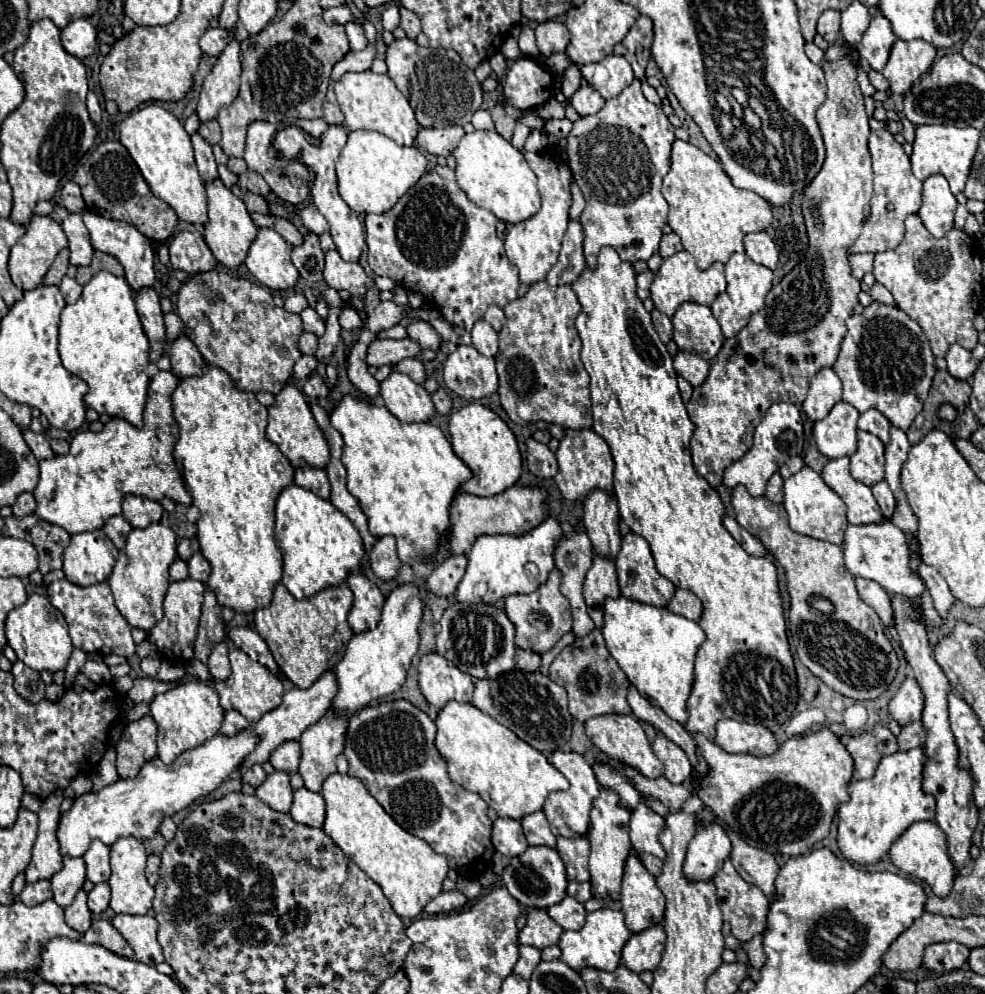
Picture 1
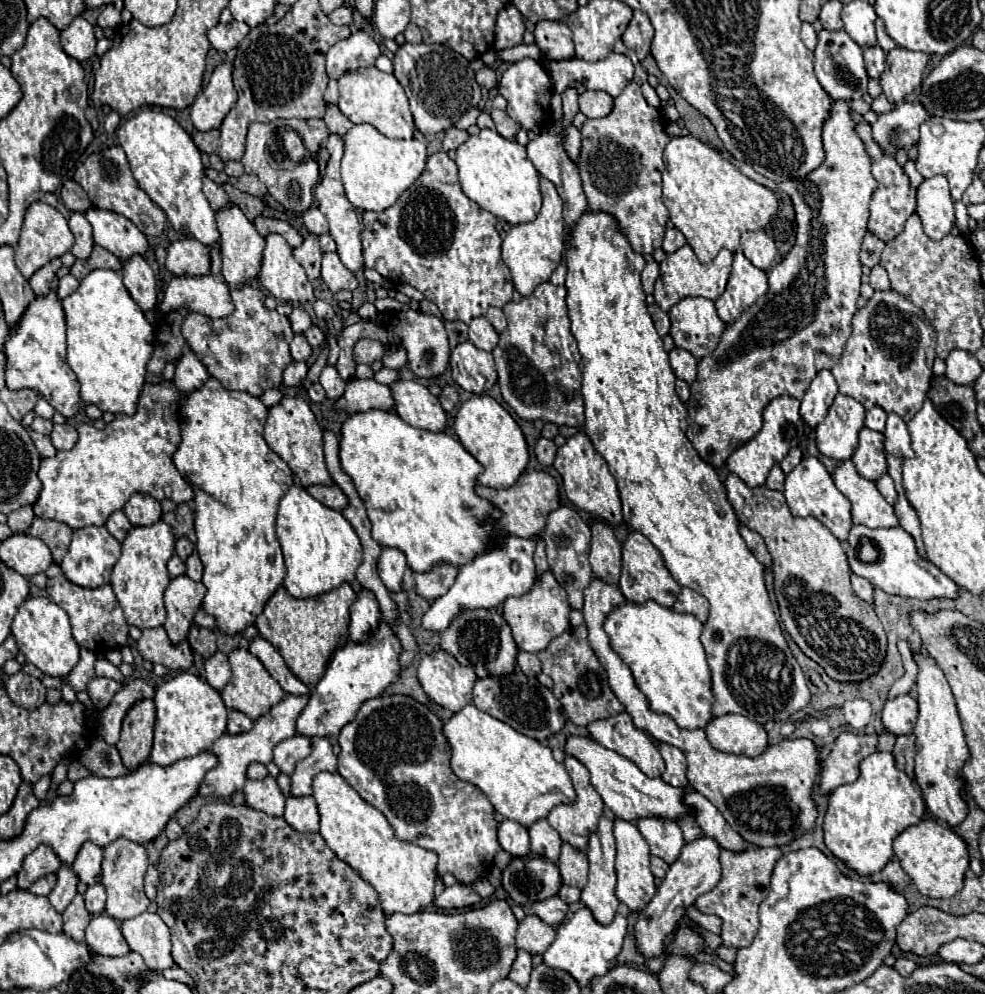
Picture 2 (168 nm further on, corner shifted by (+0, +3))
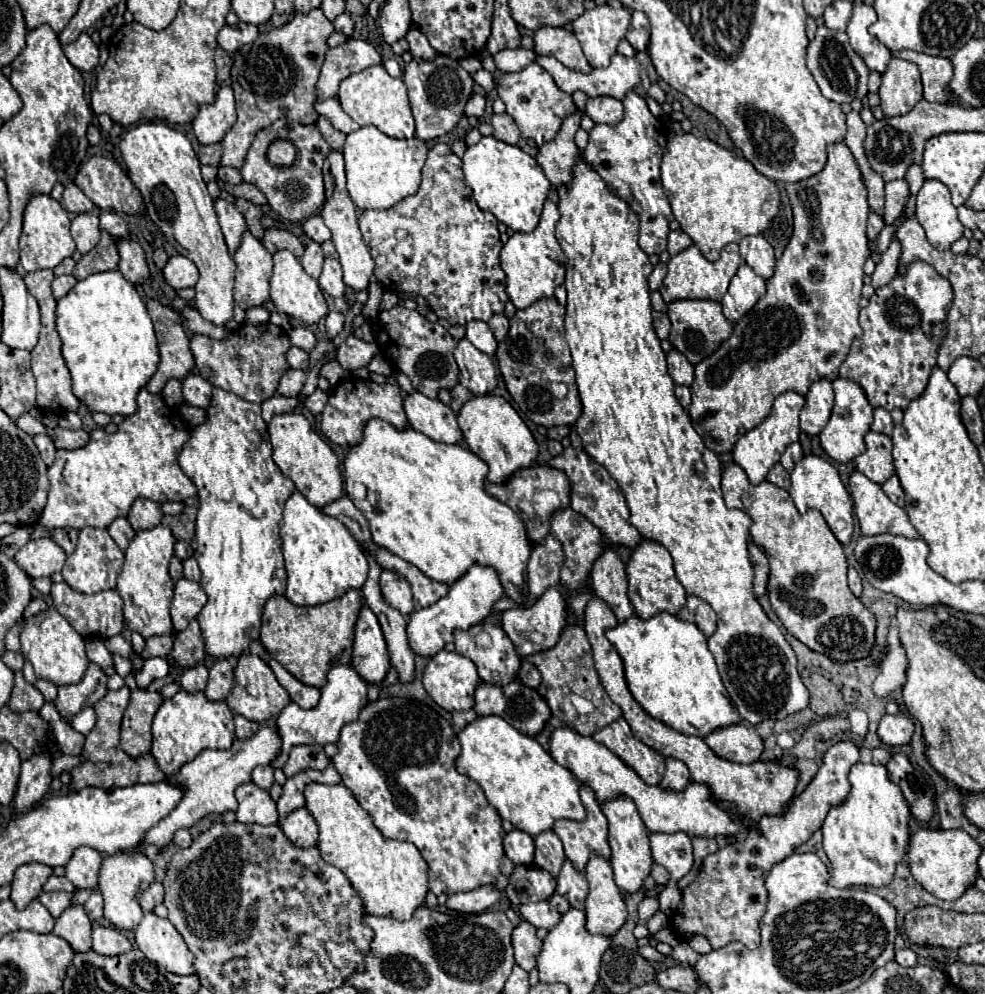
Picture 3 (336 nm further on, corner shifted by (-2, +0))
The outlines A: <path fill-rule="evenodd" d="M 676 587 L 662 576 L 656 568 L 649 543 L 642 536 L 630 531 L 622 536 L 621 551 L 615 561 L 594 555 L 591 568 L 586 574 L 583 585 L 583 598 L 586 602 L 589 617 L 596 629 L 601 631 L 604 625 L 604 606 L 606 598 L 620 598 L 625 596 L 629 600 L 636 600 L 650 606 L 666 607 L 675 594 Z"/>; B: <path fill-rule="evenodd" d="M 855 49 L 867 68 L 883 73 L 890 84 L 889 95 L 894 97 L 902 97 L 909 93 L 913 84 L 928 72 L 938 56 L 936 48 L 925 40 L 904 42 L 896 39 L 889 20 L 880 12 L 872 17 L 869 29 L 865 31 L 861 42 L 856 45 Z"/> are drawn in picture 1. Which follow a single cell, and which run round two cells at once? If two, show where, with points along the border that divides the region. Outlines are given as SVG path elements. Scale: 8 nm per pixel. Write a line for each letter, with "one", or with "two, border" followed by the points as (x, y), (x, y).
A: two, border (614, 561), (619, 591), (622, 594)
B: two, border (896, 39), (892, 43), (882, 71)

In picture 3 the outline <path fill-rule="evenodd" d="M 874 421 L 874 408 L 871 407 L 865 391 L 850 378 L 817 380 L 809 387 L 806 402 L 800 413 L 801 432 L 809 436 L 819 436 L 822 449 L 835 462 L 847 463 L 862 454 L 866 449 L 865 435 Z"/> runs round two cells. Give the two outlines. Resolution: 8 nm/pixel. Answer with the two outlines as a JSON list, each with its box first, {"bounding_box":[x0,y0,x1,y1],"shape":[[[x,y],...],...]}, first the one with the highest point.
[{"bounding_box":[818,378,874,463],"shape":[[[850,378],[832,380],[834,405],[831,416],[823,431],[818,434],[822,449],[835,462],[847,463],[862,454],[866,449],[865,435],[869,433],[874,421],[874,408],[871,407],[865,391]]]},{"bounding_box":[800,380,834,436],"shape":[[[817,380],[809,387],[806,402],[800,413],[801,432],[809,436],[818,436],[831,416],[834,405],[832,381]]]}]

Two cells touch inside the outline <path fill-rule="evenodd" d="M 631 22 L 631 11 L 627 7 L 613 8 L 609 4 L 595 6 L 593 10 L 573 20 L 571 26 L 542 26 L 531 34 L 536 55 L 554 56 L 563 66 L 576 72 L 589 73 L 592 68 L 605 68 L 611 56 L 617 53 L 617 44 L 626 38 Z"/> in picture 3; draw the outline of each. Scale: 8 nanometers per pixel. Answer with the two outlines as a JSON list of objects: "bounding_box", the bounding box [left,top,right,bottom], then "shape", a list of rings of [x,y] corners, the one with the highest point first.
[{"bounding_box":[571,4,631,68],"shape":[[[609,4],[595,6],[593,10],[585,10],[585,13],[578,16],[571,23],[571,29],[575,34],[583,54],[587,57],[592,68],[605,68],[609,65],[611,56],[617,53],[617,44],[626,38],[627,29],[631,22],[631,11],[627,7],[613,8]]]},{"bounding_box":[531,26,592,72],"shape":[[[542,26],[531,37],[536,55],[554,56],[563,66],[576,72],[591,72],[592,66],[571,27]]]}]

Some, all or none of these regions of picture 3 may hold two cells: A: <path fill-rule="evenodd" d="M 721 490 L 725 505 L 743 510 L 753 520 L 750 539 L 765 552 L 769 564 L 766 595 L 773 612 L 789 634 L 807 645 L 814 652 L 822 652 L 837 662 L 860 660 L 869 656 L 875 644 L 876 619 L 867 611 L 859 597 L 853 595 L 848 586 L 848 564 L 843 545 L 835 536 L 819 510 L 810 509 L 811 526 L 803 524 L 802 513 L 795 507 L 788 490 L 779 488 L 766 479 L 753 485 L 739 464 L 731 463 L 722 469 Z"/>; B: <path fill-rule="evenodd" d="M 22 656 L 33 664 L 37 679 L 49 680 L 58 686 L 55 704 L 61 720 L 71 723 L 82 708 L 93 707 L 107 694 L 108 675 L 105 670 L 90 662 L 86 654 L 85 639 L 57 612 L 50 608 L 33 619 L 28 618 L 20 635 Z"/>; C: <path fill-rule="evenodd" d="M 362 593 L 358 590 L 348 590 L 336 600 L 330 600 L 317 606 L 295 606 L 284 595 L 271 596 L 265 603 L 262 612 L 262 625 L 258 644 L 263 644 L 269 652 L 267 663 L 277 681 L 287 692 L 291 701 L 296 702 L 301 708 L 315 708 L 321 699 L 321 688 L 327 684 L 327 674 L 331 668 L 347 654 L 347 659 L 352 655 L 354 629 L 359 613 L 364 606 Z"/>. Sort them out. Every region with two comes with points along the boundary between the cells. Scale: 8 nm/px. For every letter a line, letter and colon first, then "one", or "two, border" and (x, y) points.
A: one
B: two, border (90, 662), (77, 683), (61, 684), (58, 687)
C: two, border (269, 658), (271, 657), (278, 661), (304, 683), (314, 685), (320, 689)

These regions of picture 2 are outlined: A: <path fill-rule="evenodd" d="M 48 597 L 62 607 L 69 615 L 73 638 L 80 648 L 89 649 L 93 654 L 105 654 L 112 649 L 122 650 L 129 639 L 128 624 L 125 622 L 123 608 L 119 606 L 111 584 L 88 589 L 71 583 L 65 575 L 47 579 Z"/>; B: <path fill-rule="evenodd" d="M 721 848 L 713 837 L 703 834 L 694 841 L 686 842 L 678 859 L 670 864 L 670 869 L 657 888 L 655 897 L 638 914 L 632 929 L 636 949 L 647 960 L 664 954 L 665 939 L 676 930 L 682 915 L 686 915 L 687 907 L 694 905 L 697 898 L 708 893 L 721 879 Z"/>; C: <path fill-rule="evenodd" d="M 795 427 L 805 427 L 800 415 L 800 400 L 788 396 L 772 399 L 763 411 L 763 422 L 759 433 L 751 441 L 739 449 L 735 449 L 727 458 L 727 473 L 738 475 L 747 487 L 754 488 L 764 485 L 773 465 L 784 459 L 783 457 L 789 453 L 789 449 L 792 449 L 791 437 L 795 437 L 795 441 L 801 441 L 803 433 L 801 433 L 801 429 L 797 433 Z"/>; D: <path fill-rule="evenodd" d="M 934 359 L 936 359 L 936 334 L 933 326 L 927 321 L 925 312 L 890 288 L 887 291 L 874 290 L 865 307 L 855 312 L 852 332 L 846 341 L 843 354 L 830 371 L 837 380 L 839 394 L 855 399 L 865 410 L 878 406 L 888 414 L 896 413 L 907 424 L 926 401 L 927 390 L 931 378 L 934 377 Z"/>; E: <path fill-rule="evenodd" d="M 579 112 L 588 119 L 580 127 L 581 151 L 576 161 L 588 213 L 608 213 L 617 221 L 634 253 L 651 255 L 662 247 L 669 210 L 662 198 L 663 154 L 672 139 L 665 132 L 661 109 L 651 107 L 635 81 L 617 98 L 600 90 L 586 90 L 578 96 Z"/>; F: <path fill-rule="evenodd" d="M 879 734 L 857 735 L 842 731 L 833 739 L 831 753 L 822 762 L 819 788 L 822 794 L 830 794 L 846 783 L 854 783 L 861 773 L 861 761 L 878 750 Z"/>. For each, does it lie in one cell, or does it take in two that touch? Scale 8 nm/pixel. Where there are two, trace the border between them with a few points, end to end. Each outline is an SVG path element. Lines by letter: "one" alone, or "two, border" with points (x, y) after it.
A: one
B: one
C: one
D: one
E: two, border (614, 98), (612, 107), (605, 116), (588, 118)
F: one

